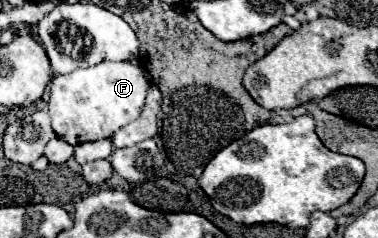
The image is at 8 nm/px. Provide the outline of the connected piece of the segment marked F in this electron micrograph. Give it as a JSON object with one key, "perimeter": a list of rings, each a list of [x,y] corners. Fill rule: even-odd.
{"perimeter":[[[106,60],[90,68],[78,68],[70,74],[54,76],[50,82],[50,102],[48,102],[52,128],[58,138],[72,146],[110,138],[118,128],[140,116],[148,86],[150,86],[148,72],[142,66],[130,62]]]}

